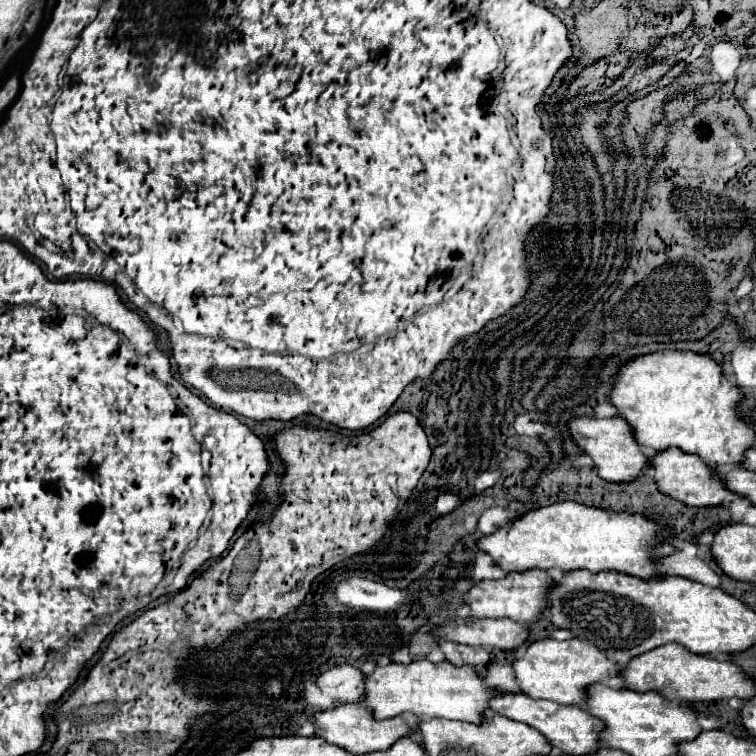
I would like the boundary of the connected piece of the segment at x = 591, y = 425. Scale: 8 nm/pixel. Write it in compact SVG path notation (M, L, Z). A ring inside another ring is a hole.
M575 416L567 422L567 430L581 452L593 460L597 474L607 482L629 482L641 474L643 466L647 466L647 456L639 450L629 424L625 424L623 418Z

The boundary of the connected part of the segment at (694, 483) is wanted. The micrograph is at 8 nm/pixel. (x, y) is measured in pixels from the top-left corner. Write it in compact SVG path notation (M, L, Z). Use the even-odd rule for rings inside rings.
M667 448L657 452L655 456L649 456L649 470L655 476L661 494L671 496L687 506L719 506L721 502L731 502L737 498L721 484L715 472L709 466L705 466L697 456L685 454L677 448Z

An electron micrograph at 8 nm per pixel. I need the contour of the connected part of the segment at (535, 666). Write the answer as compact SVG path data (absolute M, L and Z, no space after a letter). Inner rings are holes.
M543 638L535 640L527 646L527 650L513 660L513 672L515 680L521 686L523 692L527 692L533 698L545 698L553 700L557 704L581 704L585 702L585 688L587 684L601 682L607 678L617 676L619 666L607 656L597 650L593 644L581 642L577 638L573 640L553 640Z

